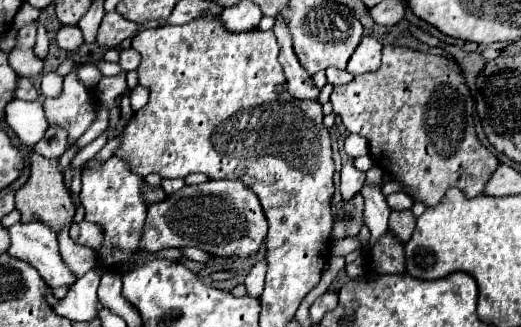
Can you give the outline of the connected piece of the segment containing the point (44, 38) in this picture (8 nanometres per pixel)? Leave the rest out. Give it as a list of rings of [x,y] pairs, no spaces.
[[[38,25],[38,39],[36,39],[34,53],[38,59],[44,59],[48,55],[48,35],[46,35],[46,29],[42,25]]]

